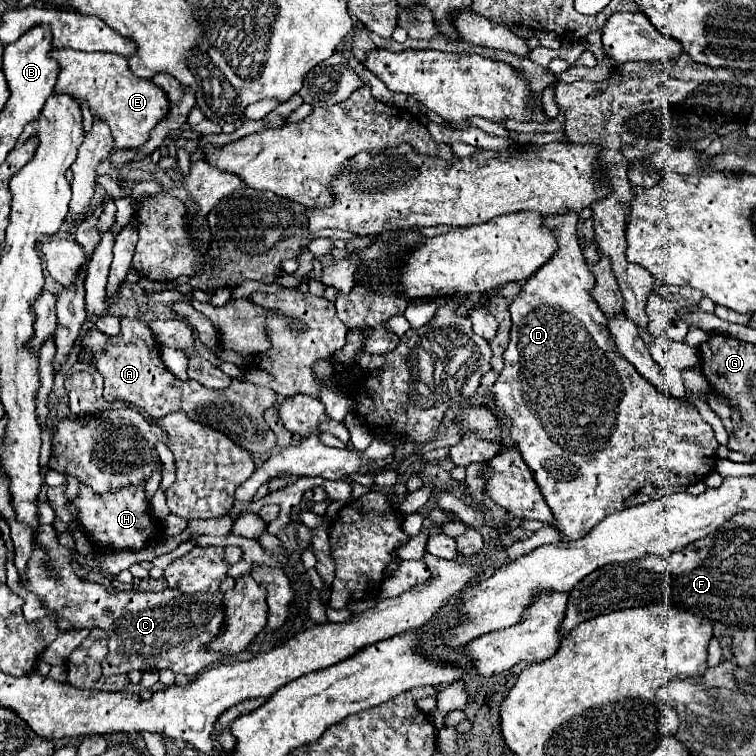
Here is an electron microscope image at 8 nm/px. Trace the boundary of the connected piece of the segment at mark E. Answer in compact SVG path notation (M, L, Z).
M54 49L54 53L50 55L60 63L60 69L62 69L58 75L54 93L68 93L74 99L86 99L90 103L92 115L108 121L112 129L114 145L118 149L138 149L142 143L148 141L150 129L154 129L154 125L158 125L158 121L166 117L166 95L150 79L136 77L128 67L126 57L116 53L86 53L86 51L74 51L74 49Z

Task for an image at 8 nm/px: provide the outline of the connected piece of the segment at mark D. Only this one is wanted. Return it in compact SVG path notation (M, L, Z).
M564 213L564 215L548 215L546 225L558 235L558 253L546 263L542 265L524 285L522 291L518 293L518 297L514 299L514 303L510 305L510 313L512 313L512 331L510 331L510 343L504 351L504 369L500 371L496 383L492 385L492 399L494 405L498 407L498 411L508 417L510 421L510 439L514 441L514 445L518 447L518 451L522 453L526 465L530 467L542 495L546 497L548 507L552 509L554 517L556 517L556 527L562 531L564 541L570 539L580 539L584 537L588 531L592 531L594 525L598 525L604 517L616 513L618 509L622 509L622 501L639 490L642 486L652 484L654 487L688 487L692 483L704 481L706 475L712 475L716 471L716 451L718 451L718 441L714 437L712 427L700 417L700 413L696 411L696 407L692 407L690 403L682 401L682 399L674 399L674 397L666 397L660 389L654 389L654 385L650 385L650 381L646 381L624 357L620 357L614 341L610 339L610 333L606 329L606 317L602 313L602 309L598 307L596 301L592 301L590 289L594 287L594 275L590 271L590 265L584 259L582 247L578 245L578 237L576 237L576 223L578 223L578 215L576 213Z

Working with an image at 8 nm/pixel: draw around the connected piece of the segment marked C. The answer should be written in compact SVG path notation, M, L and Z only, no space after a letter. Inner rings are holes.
M42 524L38 527L38 541L46 545L46 553L50 553L50 565L54 565L58 577L50 577L50 573L42 569L42 553L32 553L26 565L26 579L20 579L20 585L36 593L48 611L56 613L60 619L64 617L66 621L70 621L72 627L100 627L110 633L110 653L102 659L102 673L106 677L128 673L132 669L170 669L174 673L196 675L204 667L224 659L222 653L212 653L204 649L204 645L214 639L214 635L218 635L224 621L222 593L194 597L166 589L160 593L118 591L114 595L108 595L104 585L84 581L74 573L71 567L71 551L58 543L56 532L51 525Z

